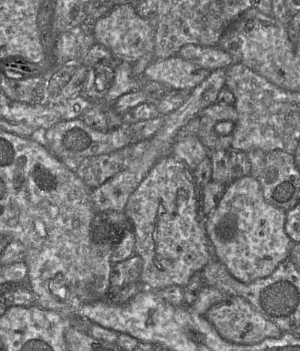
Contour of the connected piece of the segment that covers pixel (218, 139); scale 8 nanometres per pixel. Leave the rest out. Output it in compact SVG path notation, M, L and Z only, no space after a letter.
M214 103L199 113L197 113L178 133L177 140L182 139L186 136L196 136L200 139L202 144L206 147L208 151L216 151L216 150L231 150L231 142L233 139L233 135L225 135L221 136L215 131L215 125L221 121L231 121L236 124L238 120L238 113L234 107L234 105L230 104L221 104Z

